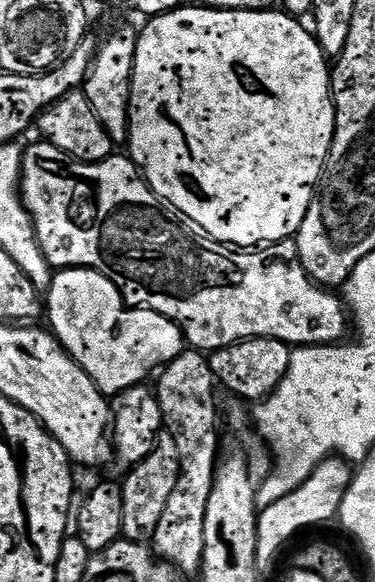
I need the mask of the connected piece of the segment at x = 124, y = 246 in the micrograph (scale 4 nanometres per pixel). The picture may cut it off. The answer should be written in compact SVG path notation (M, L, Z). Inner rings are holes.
M37 142L22 153L22 204L29 210L34 223L40 248L44 258L50 263L51 268L61 270L63 268L93 268L96 272L103 272L119 290L122 291L122 299L131 308L151 308L170 320L176 320L182 328L185 343L191 349L203 354L217 352L219 348L226 348L241 340L251 340L257 336L276 338L280 342L291 346L313 346L316 344L337 344L343 339L348 328L348 308L341 299L338 300L333 291L327 290L311 280L300 262L298 245L293 239L282 240L279 244L271 244L261 250L235 250L231 245L221 244L219 240L213 240L207 236L196 222L192 222L187 216L176 211L166 200L161 200L149 184L146 183L139 167L126 154L115 154L107 160L101 160L99 164L86 164L82 160L72 158L64 150L45 142Z

